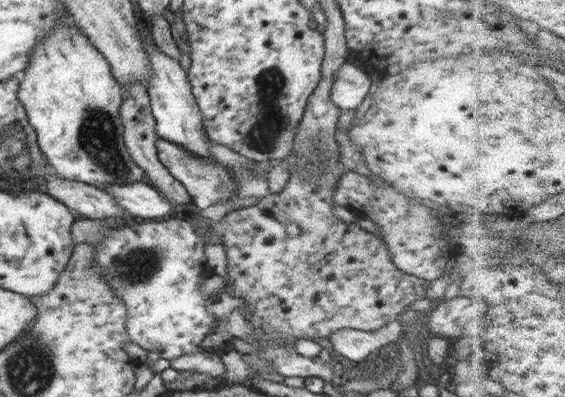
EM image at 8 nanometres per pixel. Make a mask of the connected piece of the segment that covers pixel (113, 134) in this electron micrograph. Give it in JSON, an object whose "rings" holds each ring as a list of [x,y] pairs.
{"rings":[[[67,21],[58,23],[57,27],[55,27],[53,32],[51,32],[51,35],[49,35],[43,43],[39,43],[39,45],[35,47],[35,51],[33,51],[33,55],[31,55],[28,66],[24,69],[23,76],[20,78],[17,96],[26,111],[28,122],[36,131],[39,149],[42,151],[45,159],[48,160],[48,165],[51,169],[63,179],[68,179],[72,182],[83,182],[87,185],[95,186],[106,191],[106,187],[111,184],[126,184],[146,181],[144,171],[133,161],[133,158],[129,155],[124,142],[124,127],[119,115],[119,106],[121,105],[124,93],[120,86],[121,83],[113,77],[110,63],[105,59],[105,56],[95,46],[93,46],[91,40],[87,39],[84,32],[80,32],[80,29],[77,29],[75,25],[75,23],[68,24]]]}

